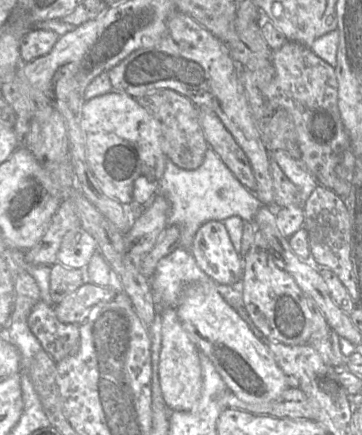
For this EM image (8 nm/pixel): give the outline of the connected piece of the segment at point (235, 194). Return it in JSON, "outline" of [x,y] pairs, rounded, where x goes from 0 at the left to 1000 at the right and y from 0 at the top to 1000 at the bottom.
{"outline":[[[575,338],[561,375],[536,391],[508,391],[461,366],[439,423],[439,444],[470,469],[464,515],[497,526],[494,561],[519,572],[547,526],[572,508],[608,508],[622,517],[652,577],[666,584],[674,508],[699,510],[724,474],[710,451],[674,430],[605,359]]]}

